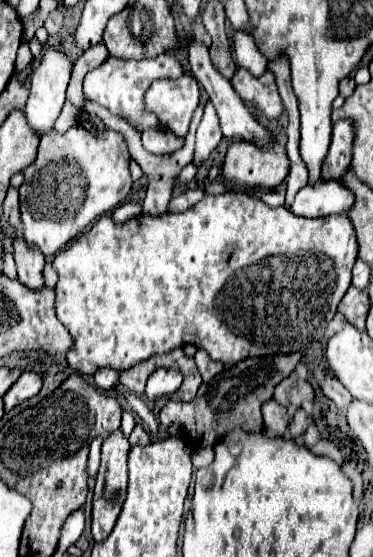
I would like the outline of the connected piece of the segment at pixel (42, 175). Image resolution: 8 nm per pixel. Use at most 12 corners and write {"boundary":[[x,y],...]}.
{"boundary":[[123,134],[41,136],[19,188],[29,246],[55,256],[131,190]]}

